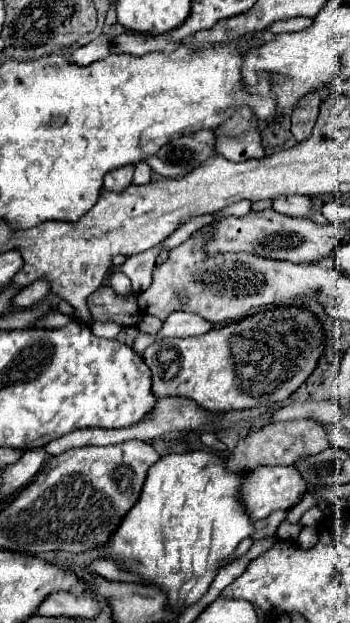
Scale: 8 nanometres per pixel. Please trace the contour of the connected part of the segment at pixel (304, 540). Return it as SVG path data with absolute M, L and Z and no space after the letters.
M304 527L304 529L300 531L296 543L298 543L298 547L302 547L302 549L308 549L308 547L316 545L316 543L318 543L318 533L316 533L316 529L314 529L314 527Z

